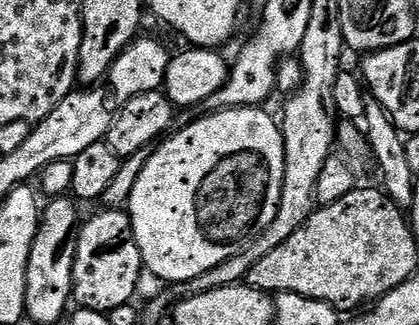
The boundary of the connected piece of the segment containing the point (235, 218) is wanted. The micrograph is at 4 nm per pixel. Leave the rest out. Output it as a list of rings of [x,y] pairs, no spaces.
[[[260,107],[225,108],[221,112],[209,112],[205,114],[202,120],[197,120],[194,124],[187,125],[182,132],[174,131],[172,135],[162,139],[150,151],[147,166],[143,166],[143,170],[135,182],[135,190],[131,190],[127,201],[129,221],[133,227],[135,242],[139,246],[141,263],[147,269],[148,275],[150,272],[151,275],[158,276],[161,280],[166,280],[164,283],[169,286],[182,284],[191,278],[199,278],[199,274],[207,274],[207,270],[211,270],[215,266],[227,262],[227,258],[239,254],[253,242],[256,236],[263,234],[263,230],[267,230],[267,226],[271,226],[271,218],[275,218],[275,214],[279,210],[279,198],[283,190],[285,147],[281,137],[280,123],[274,117],[272,120],[267,113],[261,111],[265,110]]]

